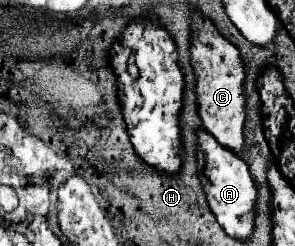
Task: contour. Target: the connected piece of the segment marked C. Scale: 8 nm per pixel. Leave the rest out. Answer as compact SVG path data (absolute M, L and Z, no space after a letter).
M204 17L196 21L196 41L192 41L192 67L196 73L198 113L206 131L212 133L222 147L234 151L236 155L244 155L248 151L244 137L244 63L240 59L240 51L230 41L220 37L216 27Z

